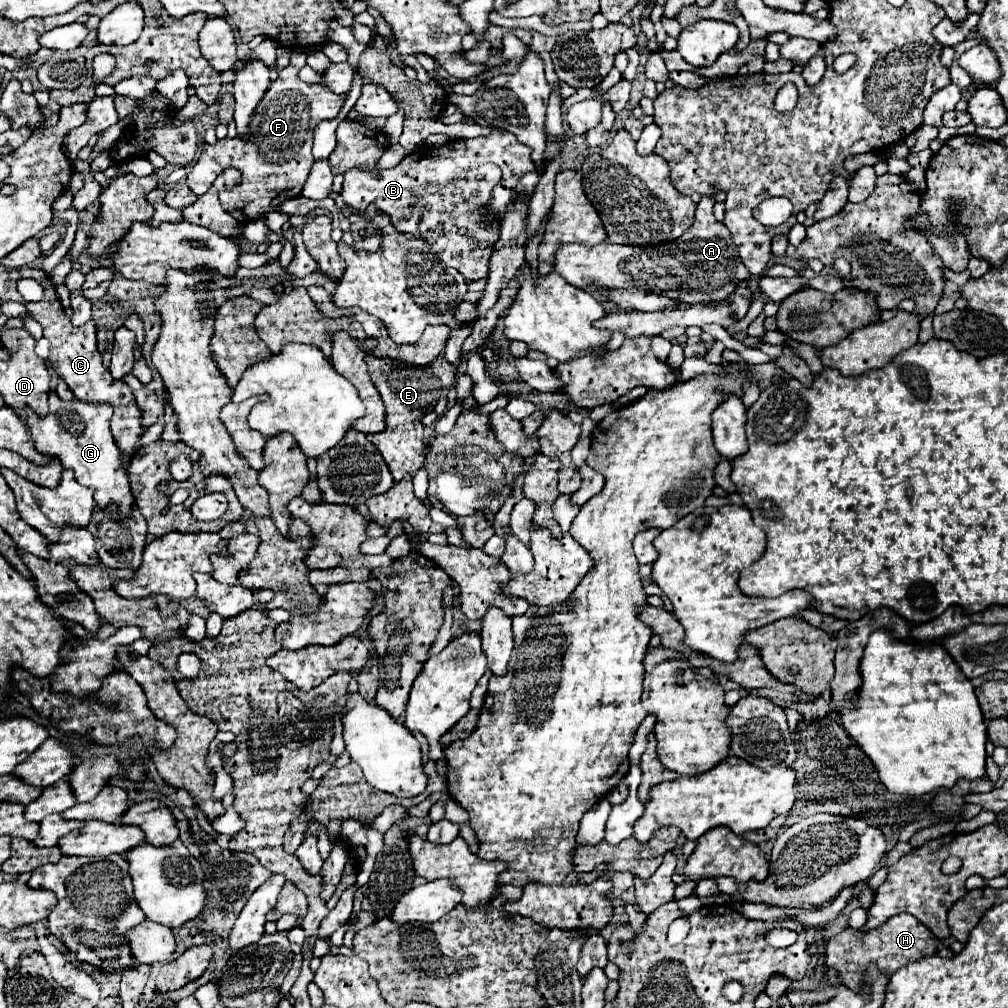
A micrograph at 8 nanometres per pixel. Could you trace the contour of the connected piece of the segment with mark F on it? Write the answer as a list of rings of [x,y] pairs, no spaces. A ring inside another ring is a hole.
[[[291,65],[281,69],[277,81],[271,83],[265,99],[261,99],[257,115],[253,115],[251,137],[221,139],[217,145],[203,145],[199,161],[185,177],[187,187],[195,195],[203,195],[213,185],[217,175],[229,167],[235,167],[241,171],[241,187],[227,189],[229,199],[219,199],[221,205],[229,211],[237,211],[231,215],[239,215],[237,219],[243,221],[255,221],[269,211],[277,211],[281,203],[301,193],[313,167],[313,129],[325,119],[335,119],[343,107],[343,99],[343,95],[335,95],[325,85],[303,83],[297,77],[297,69]]]

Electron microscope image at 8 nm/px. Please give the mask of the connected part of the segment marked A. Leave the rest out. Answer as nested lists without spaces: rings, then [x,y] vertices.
[[[701,197],[701,201],[697,203],[699,213],[695,215],[693,225],[681,239],[673,243],[657,247],[613,245],[607,241],[595,247],[573,243],[557,251],[553,271],[579,289],[591,285],[607,289],[645,287],[657,295],[679,299],[683,303],[723,301],[737,289],[737,283],[749,283],[751,273],[739,257],[729,229],[713,217],[713,205],[713,197]]]

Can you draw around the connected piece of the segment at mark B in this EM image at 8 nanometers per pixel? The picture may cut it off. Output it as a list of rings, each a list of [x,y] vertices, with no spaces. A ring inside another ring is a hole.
[[[497,131],[485,137],[467,139],[467,141],[449,141],[435,153],[423,155],[423,153],[411,153],[407,155],[397,167],[383,171],[361,171],[353,169],[343,175],[343,187],[339,195],[343,201],[357,211],[365,211],[369,204],[375,203],[379,211],[387,213],[391,217],[391,223],[401,233],[411,233],[417,237],[417,211],[411,209],[411,203],[417,199],[423,199],[425,195],[433,193],[439,185],[447,183],[449,179],[455,179],[461,175],[461,171],[467,171],[469,167],[477,167],[483,163],[495,163],[501,167],[503,177],[501,183],[495,187],[489,211],[495,211],[497,217],[503,217],[505,207],[517,199],[517,195],[531,195],[533,187],[539,183],[541,173],[537,171],[535,163],[531,163],[531,149],[517,141],[513,133]],[[353,175],[353,177],[351,177]],[[373,175],[373,177],[371,177]]]

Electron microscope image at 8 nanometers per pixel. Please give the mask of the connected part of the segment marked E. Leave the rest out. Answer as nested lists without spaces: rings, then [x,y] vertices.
[[[367,355],[367,367],[371,381],[375,383],[377,391],[381,393],[381,399],[387,407],[387,429],[383,433],[371,433],[367,439],[379,449],[379,453],[385,457],[389,471],[395,481],[401,481],[407,473],[415,475],[425,461],[425,441],[423,441],[423,425],[421,417],[435,409],[441,395],[449,395],[455,383],[457,369],[443,359],[437,359],[437,363],[431,363],[429,367],[407,367],[401,363],[395,363],[385,357]]]

